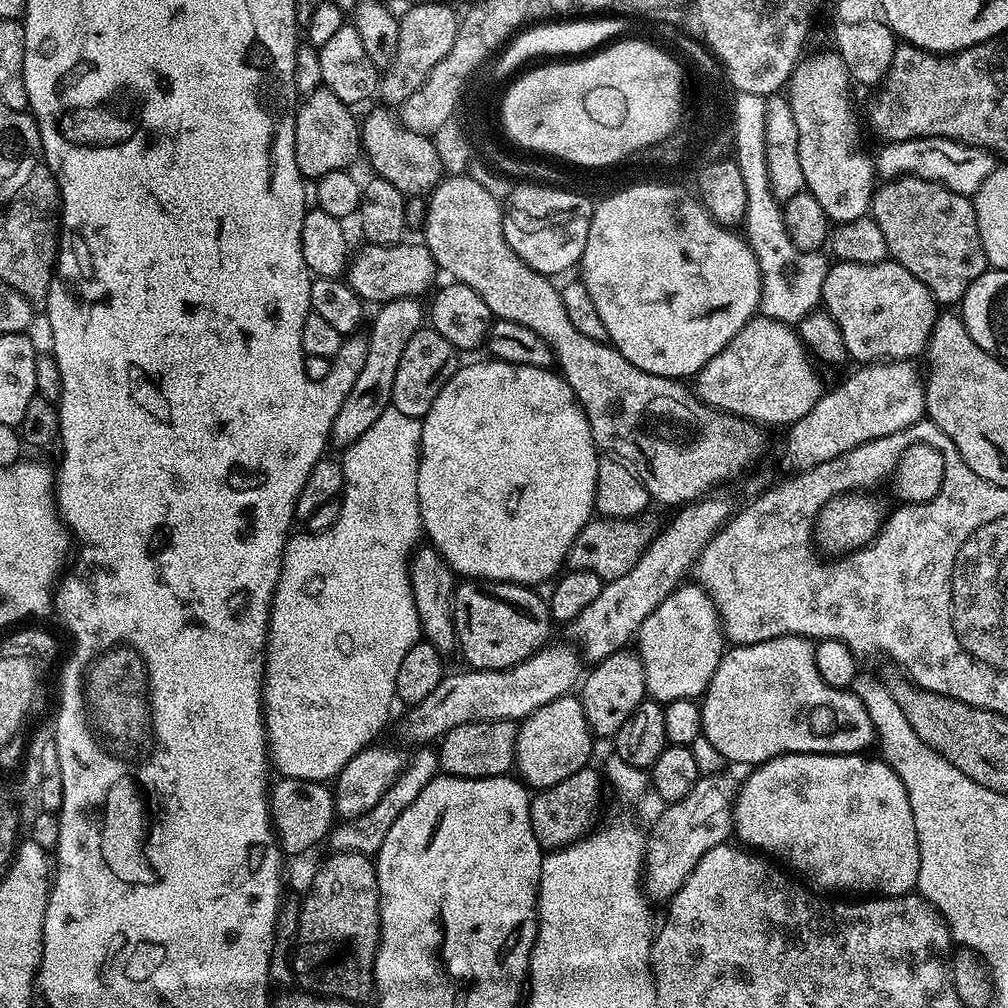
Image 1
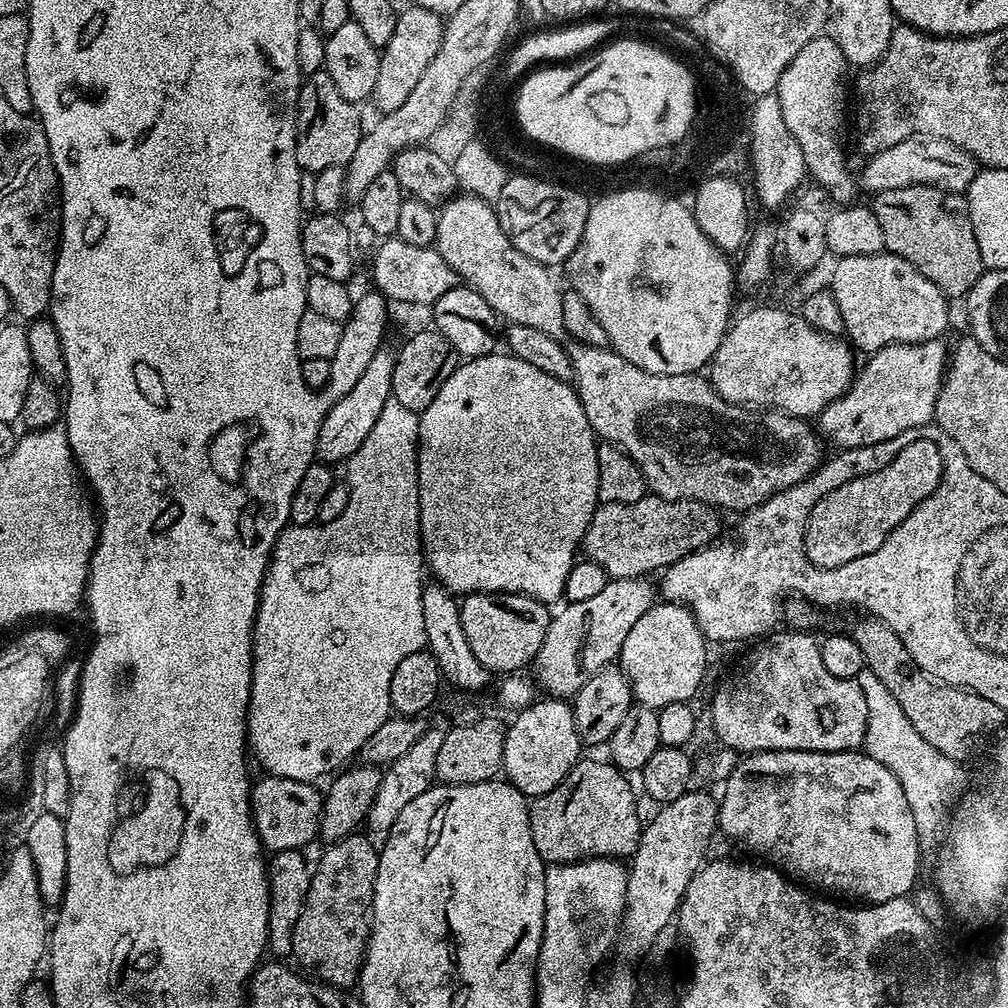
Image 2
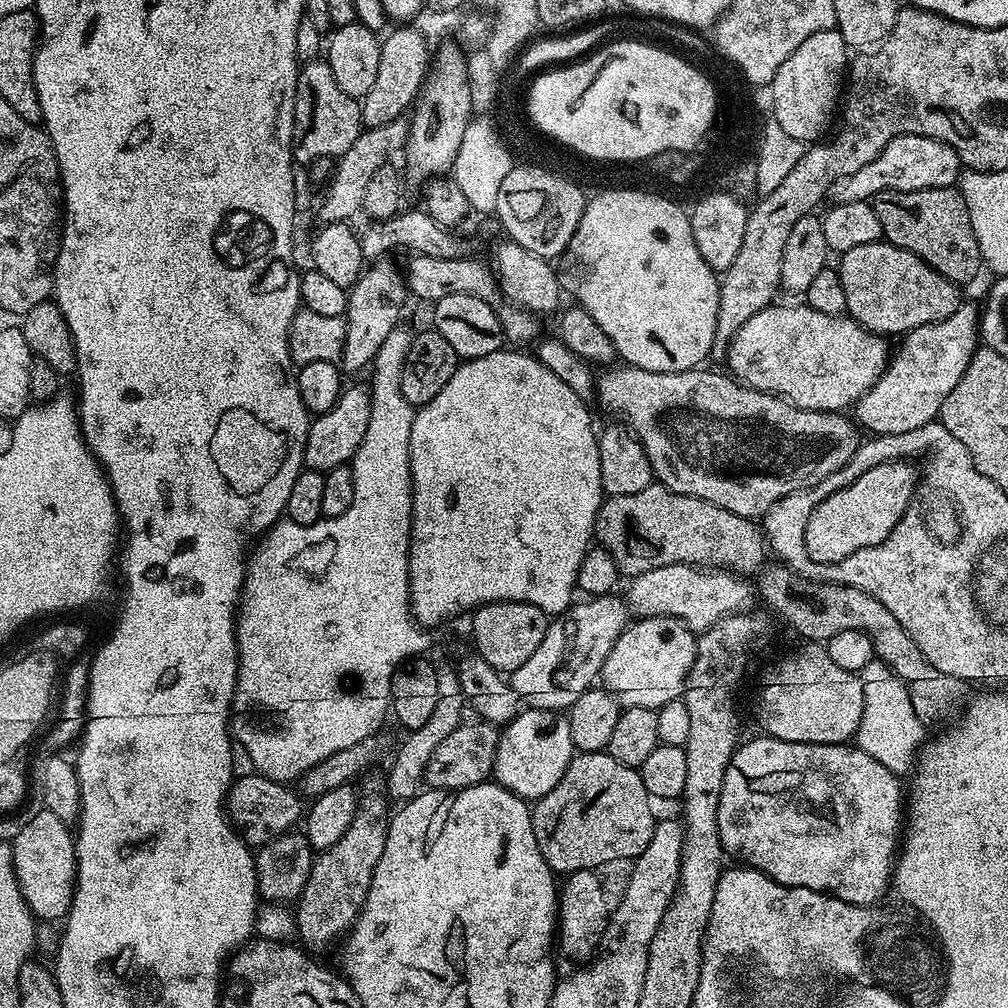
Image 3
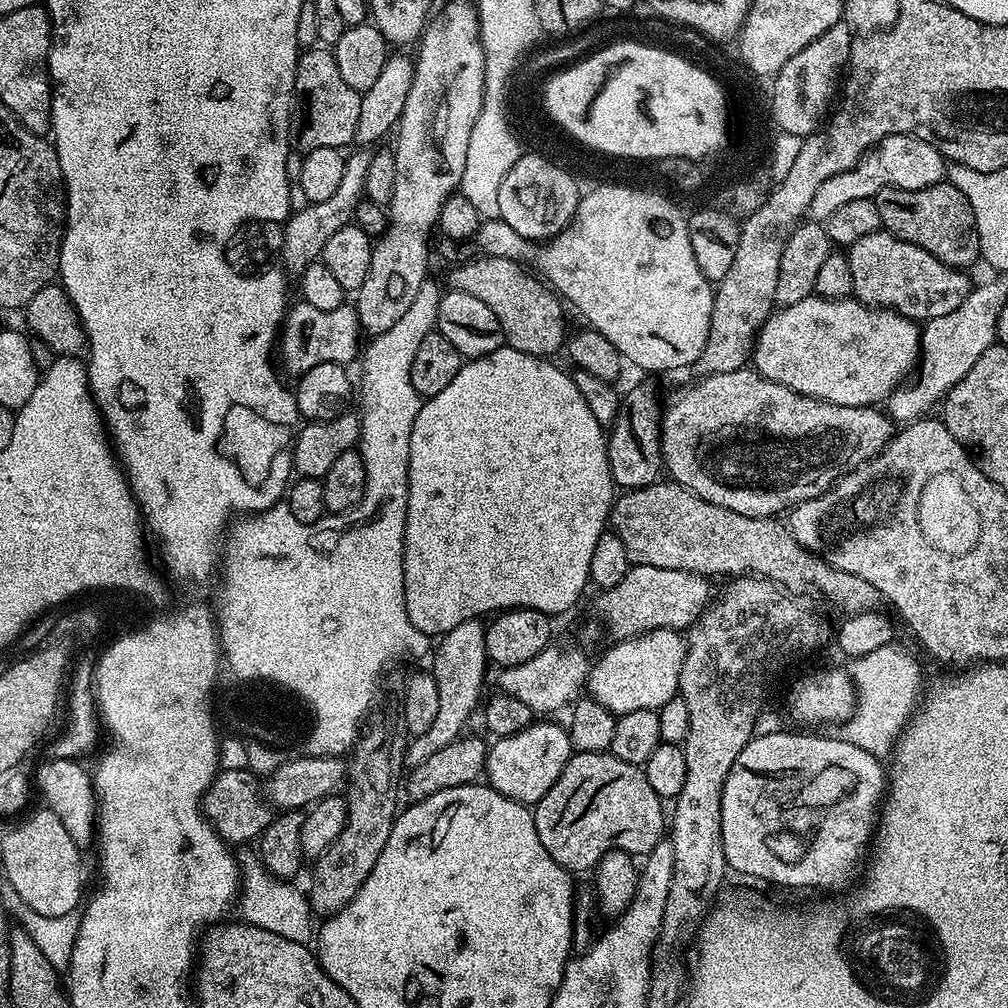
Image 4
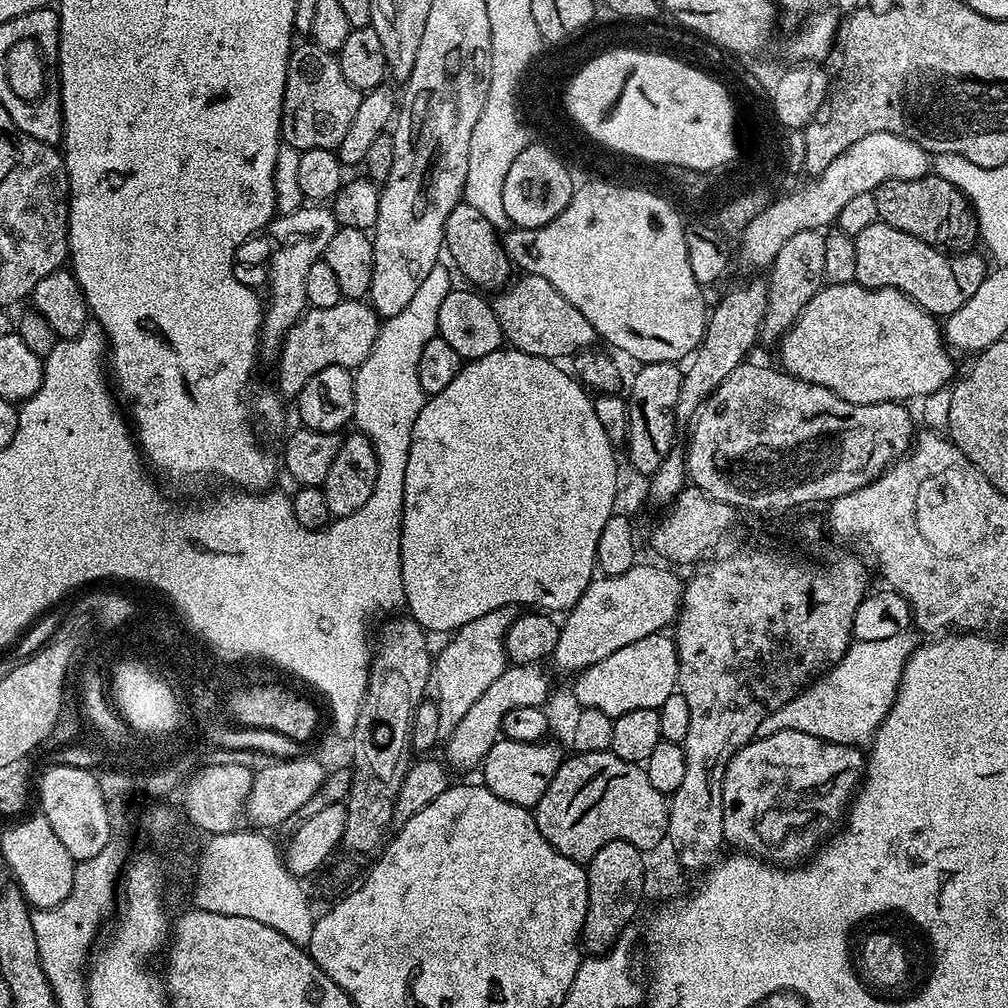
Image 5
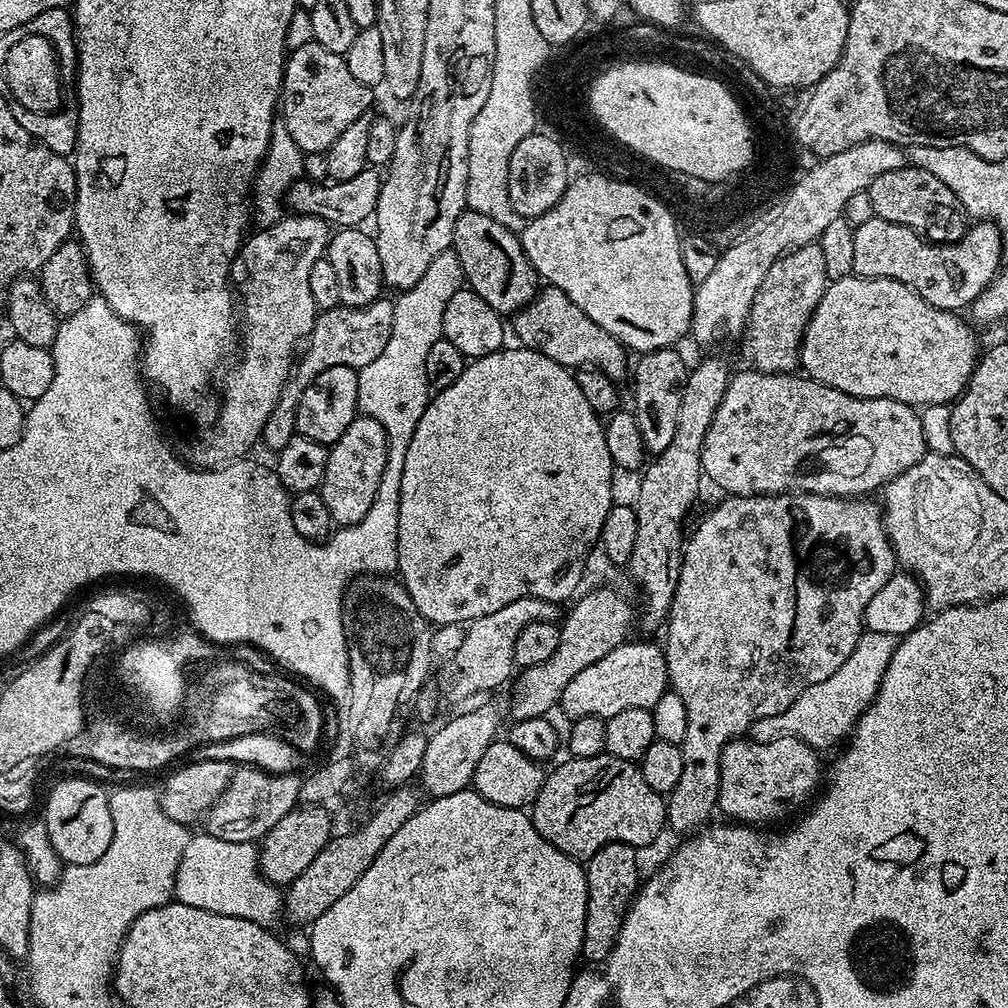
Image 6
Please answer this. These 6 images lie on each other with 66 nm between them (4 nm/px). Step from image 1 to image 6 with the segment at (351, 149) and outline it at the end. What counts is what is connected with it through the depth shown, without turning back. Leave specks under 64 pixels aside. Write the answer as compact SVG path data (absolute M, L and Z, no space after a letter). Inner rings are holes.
M311 42L287 53L282 85L282 119L294 142L305 154L327 153L338 134L369 111L373 89L350 74L343 56Z

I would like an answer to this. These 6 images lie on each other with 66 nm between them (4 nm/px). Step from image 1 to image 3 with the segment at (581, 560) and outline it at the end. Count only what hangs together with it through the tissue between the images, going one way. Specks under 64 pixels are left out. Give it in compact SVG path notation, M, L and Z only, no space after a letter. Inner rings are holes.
M659 482L646 486L646 490L638 490L638 494L607 497L596 515L594 536L599 547L607 550L610 558L614 558L620 575L624 578L641 576L646 570L675 564L719 568L722 563L726 562L732 567L754 568L760 562L760 545L766 541L755 519L739 516L730 510L722 510L722 506L714 506L714 502L706 502L702 498L683 496L674 490L665 488Z

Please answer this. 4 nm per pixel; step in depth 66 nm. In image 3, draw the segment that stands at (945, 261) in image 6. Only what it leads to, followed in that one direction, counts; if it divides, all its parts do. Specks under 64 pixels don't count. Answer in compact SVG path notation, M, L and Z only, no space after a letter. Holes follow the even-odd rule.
M885 239L866 242L866 246L857 246L855 250L846 250L839 260L842 290L846 290L847 315L857 320L866 331L875 332L878 336L899 337L901 334L913 332L918 326L942 322L942 318L950 318L950 314L954 314L954 310L958 310L962 303L961 289L957 285L938 274L938 270L918 258L918 254L910 254L910 250L902 250Z

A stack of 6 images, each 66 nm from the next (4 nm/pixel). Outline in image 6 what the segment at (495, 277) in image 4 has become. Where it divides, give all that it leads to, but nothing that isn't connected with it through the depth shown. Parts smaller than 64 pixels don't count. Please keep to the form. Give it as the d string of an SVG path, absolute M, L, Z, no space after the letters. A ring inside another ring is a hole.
M544 286L536 293L536 299L532 300L525 308L515 313L513 324L510 328L516 331L516 336L525 348L535 348L536 351L546 354L554 362L569 370L581 368L599 368L610 379L620 382L624 375L629 375L630 360L628 364L629 349L621 344L618 338L614 338L594 318L589 318L566 298L562 290L551 286Z

